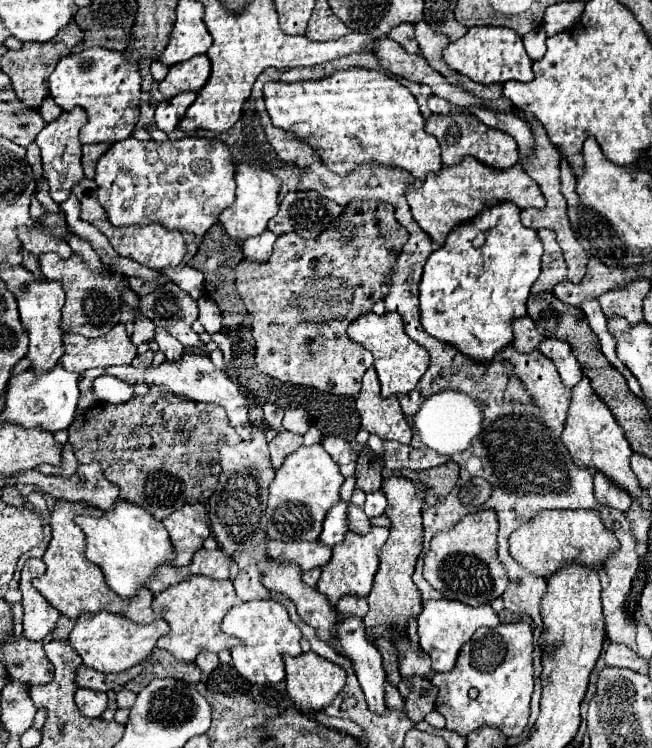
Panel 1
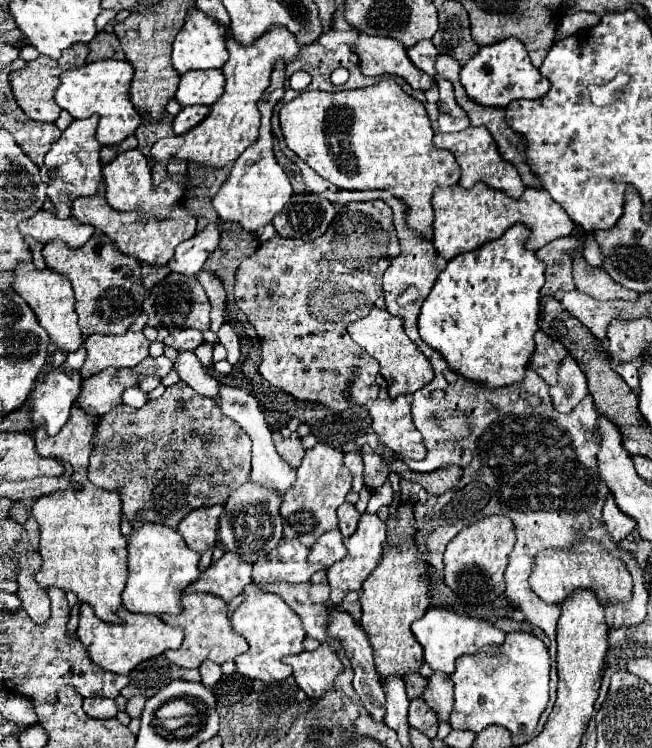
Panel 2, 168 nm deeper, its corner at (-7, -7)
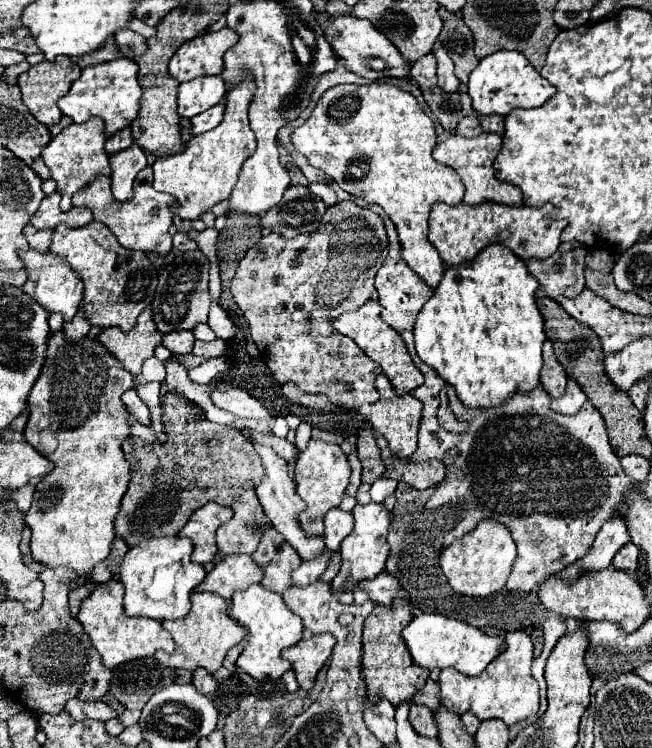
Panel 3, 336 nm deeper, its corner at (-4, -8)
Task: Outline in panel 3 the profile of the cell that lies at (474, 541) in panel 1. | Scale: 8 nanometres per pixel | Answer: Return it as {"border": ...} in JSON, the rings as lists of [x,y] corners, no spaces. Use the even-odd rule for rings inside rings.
{"border":[[[482,520],[468,536],[456,540],[448,548],[444,548],[440,556],[440,568],[448,580],[448,584],[466,596],[472,598],[484,598],[488,594],[494,594],[504,588],[512,562],[516,558],[516,546],[514,540],[504,528],[504,524],[496,520]]]}

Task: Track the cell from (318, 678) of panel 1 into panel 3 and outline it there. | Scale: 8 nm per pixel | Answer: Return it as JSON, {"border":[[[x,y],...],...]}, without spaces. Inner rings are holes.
{"border":[[[326,632],[312,638],[302,638],[298,644],[282,652],[282,656],[292,662],[292,668],[296,672],[296,678],[302,690],[310,690],[314,686],[316,674],[330,658],[334,644],[336,644],[334,636]]]}

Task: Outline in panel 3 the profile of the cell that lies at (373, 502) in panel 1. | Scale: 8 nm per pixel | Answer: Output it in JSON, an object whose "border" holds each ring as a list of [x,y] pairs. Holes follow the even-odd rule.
{"border":[[[388,476],[378,478],[378,480],[372,484],[372,490],[370,490],[372,500],[374,500],[374,502],[384,502],[384,498],[386,498],[386,496],[394,494],[396,484],[398,484],[398,482],[396,482],[396,480],[392,480],[392,478],[388,478]]]}

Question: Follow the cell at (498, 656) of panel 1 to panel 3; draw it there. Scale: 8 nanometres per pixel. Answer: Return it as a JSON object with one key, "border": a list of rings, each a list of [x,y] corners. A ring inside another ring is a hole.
{"border":[[[524,630],[506,634],[506,650],[500,652],[480,676],[464,676],[454,668],[444,668],[440,674],[440,698],[442,704],[456,714],[474,712],[480,720],[500,718],[506,726],[512,726],[538,712],[538,682],[530,674],[532,666],[532,640]]]}

